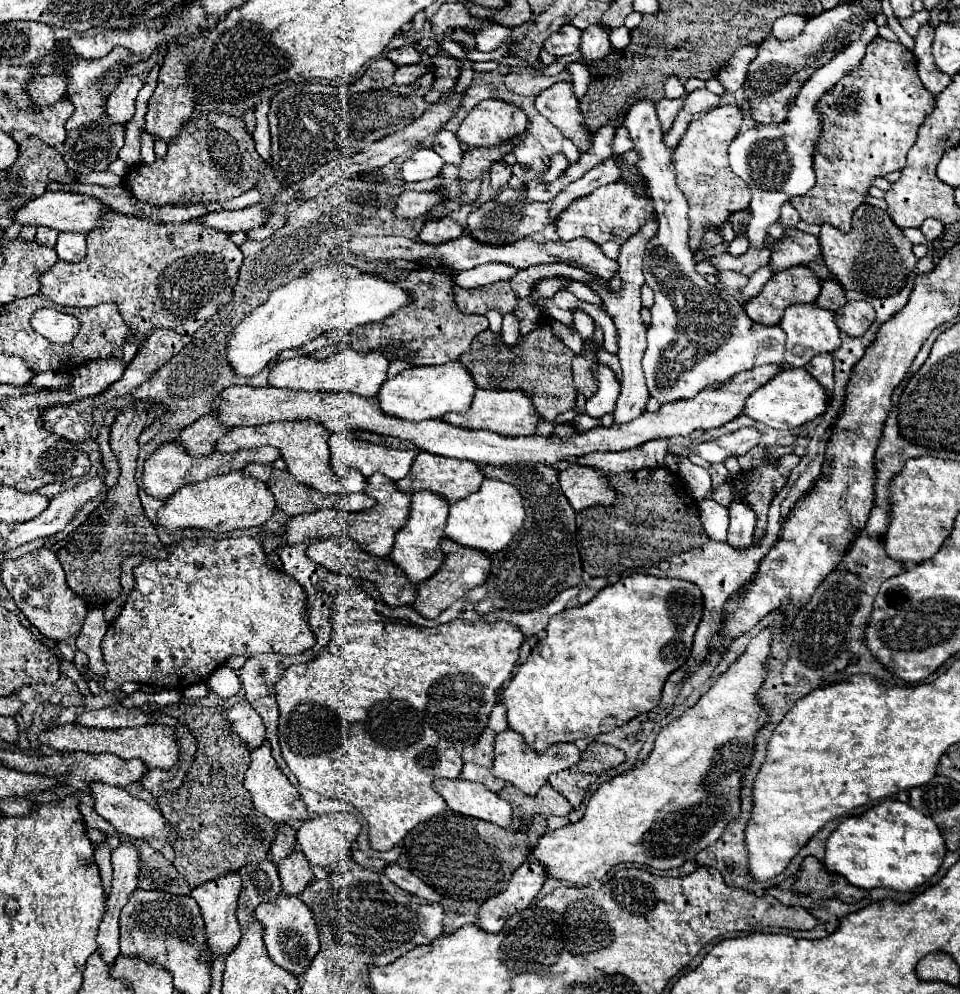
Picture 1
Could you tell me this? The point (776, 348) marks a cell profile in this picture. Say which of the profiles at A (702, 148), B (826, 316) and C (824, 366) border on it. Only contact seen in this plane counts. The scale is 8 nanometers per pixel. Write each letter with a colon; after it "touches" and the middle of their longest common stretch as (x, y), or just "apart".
A: touches (685, 199)
B: touches (784, 341)
C: apart

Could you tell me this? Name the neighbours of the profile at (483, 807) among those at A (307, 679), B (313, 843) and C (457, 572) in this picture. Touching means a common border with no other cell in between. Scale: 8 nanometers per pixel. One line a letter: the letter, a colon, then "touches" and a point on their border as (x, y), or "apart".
A: touches (437, 791)
B: apart
C: apart

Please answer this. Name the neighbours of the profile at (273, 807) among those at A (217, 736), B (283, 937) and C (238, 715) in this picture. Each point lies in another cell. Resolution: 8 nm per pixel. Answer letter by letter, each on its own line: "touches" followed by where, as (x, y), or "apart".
A: touches (250, 793)
B: apart
C: touches (260, 745)

